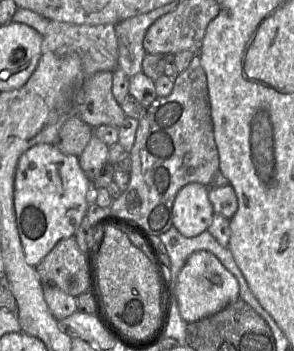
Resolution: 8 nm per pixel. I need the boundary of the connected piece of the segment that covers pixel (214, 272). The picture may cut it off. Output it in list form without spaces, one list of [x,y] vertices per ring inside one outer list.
[[[199,250],[188,257],[179,273],[176,298],[181,317],[191,323],[215,314],[239,299],[239,283],[213,253]]]

